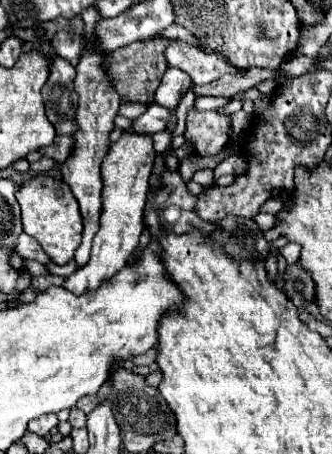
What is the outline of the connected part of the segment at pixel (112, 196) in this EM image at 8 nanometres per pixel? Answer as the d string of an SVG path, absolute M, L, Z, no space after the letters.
M124 131L122 137L110 147L110 153L102 161L102 179L104 179L102 203L104 205L102 205L100 229L92 243L90 261L82 269L74 271L62 285L70 293L82 295L86 291L94 291L100 287L100 283L108 281L114 273L118 273L128 265L128 259L134 253L142 233L142 209L150 189L148 179L150 179L154 159L156 159L156 151L152 147L152 137L134 137L134 133Z

